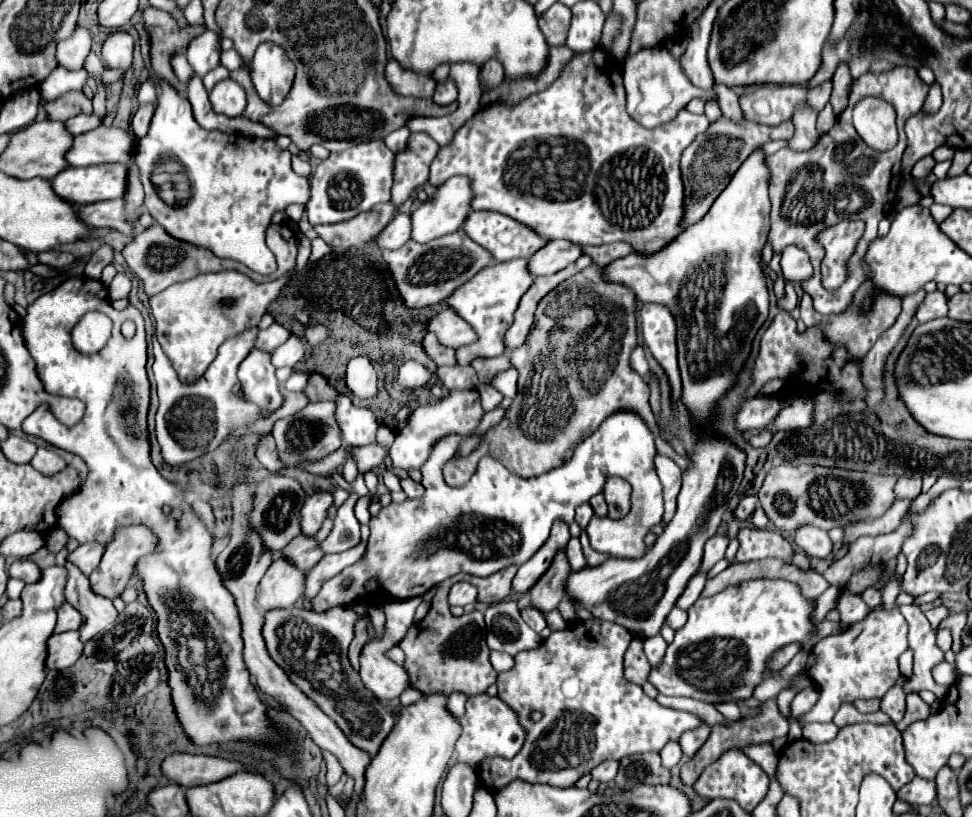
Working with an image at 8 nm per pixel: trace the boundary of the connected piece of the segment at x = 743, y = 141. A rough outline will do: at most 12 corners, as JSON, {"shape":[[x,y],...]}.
{"shape":[[714,121],[682,153],[682,229],[700,221],[744,159],[794,123]]}

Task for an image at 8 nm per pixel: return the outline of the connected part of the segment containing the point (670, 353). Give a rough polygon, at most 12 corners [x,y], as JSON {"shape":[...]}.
{"shape":[[664,305],[640,311],[644,343],[670,379],[682,385],[676,361],[676,325]]}

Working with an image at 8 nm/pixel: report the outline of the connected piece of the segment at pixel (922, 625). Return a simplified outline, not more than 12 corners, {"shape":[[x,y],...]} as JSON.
{"shape":[[916,605],[898,607],[910,625],[914,675],[908,691],[930,689],[932,667],[944,661],[936,631]]}

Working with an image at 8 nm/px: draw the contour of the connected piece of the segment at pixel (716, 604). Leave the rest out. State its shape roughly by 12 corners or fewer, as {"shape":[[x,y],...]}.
{"shape":[[782,579],[730,585],[688,609],[662,695],[750,699],[768,657],[810,639],[810,599]]}

